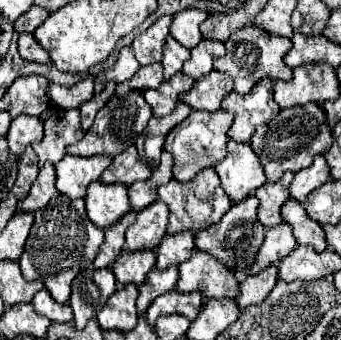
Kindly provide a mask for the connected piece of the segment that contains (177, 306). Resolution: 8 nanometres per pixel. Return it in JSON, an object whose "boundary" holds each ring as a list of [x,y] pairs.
{"boundary":[[[170,290],[170,292],[158,296],[150,304],[150,308],[146,310],[146,318],[150,324],[154,324],[156,318],[162,314],[184,314],[186,318],[194,320],[198,316],[198,306],[202,308],[202,294],[198,294],[198,292],[182,294],[178,290]]]}

